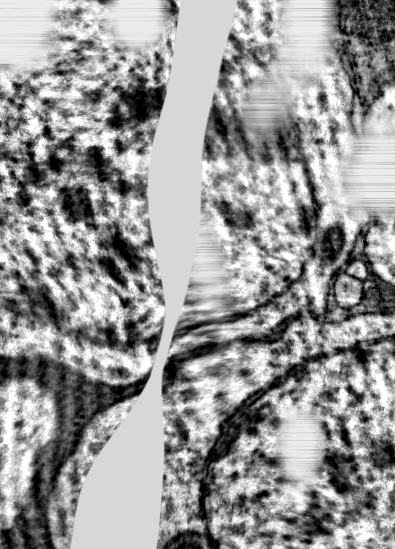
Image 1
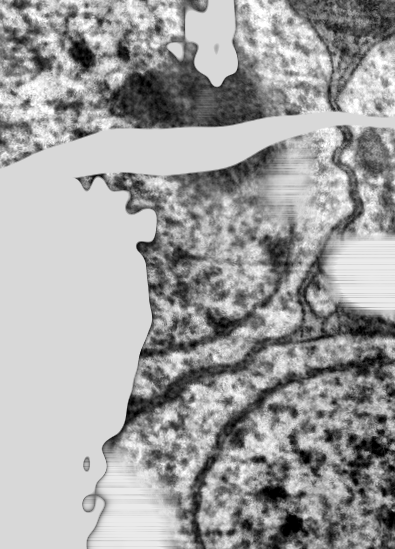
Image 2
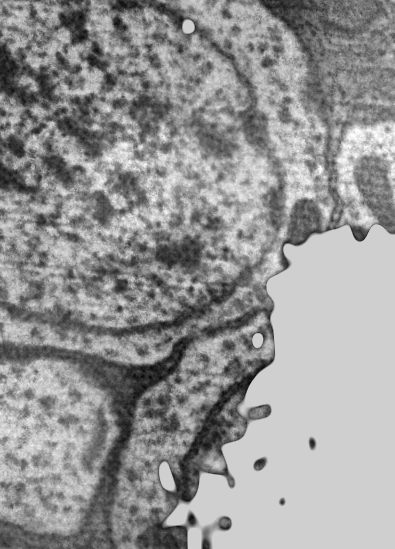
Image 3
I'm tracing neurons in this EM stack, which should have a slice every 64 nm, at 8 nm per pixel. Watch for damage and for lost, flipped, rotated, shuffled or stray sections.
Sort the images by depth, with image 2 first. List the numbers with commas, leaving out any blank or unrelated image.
2, 1, 3

